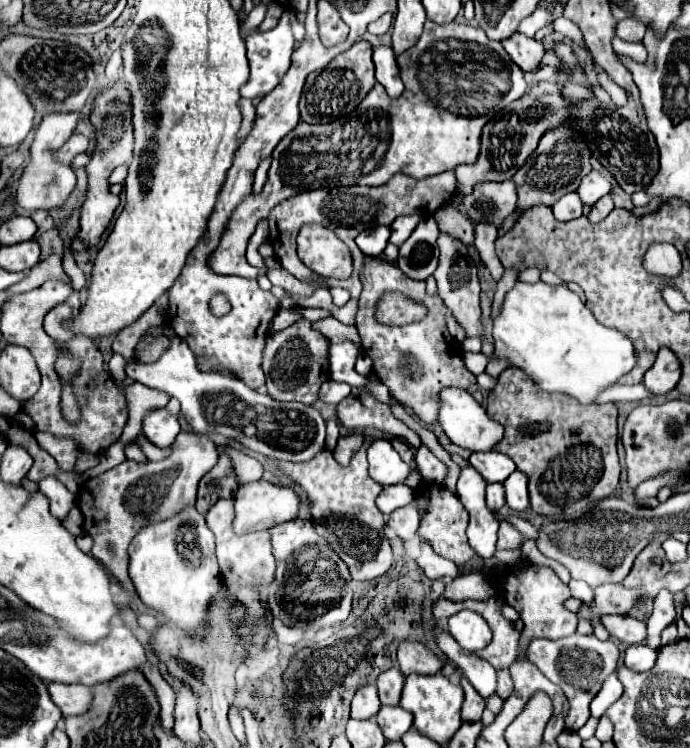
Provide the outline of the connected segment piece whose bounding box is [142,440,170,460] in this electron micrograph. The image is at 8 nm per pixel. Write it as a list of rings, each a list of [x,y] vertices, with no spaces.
[[[142,440],[142,450],[144,450],[144,454],[146,454],[150,460],[162,460],[162,458],[170,456],[170,448],[166,448],[166,450],[154,448],[148,440]]]

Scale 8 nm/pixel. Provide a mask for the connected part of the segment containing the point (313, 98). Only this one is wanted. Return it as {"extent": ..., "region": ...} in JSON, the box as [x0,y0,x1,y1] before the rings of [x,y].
{"extent":[300,40,376,124],"region":[[[364,40],[356,42],[350,50],[336,56],[330,62],[330,66],[312,72],[310,78],[306,78],[306,86],[300,98],[300,120],[308,124],[326,124],[342,116],[348,116],[358,108],[358,104],[364,100],[364,96],[372,90],[374,84],[376,78],[374,78],[374,62],[372,62],[372,44]]]}

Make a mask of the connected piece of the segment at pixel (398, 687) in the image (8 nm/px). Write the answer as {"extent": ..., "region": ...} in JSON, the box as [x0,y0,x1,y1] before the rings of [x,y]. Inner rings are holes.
{"extent":[378,668,404,706],"region":[[[390,668],[386,672],[382,672],[378,676],[378,696],[380,696],[380,702],[382,704],[388,704],[388,706],[396,706],[400,702],[400,692],[402,692],[402,686],[404,686],[404,676],[398,668]]]}

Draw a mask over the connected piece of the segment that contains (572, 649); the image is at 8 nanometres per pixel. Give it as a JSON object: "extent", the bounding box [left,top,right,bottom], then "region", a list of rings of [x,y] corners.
{"extent":[528,634,620,732],"region":[[[572,634],[560,640],[532,640],[528,646],[528,660],[534,662],[540,672],[552,680],[554,684],[558,684],[564,694],[570,700],[570,730],[576,732],[578,728],[582,728],[586,724],[586,720],[590,718],[590,700],[598,694],[598,690],[602,688],[602,682],[608,678],[608,674],[612,674],[616,670],[620,652],[618,646],[612,640],[598,640],[594,634],[582,636],[582,634]]]}

